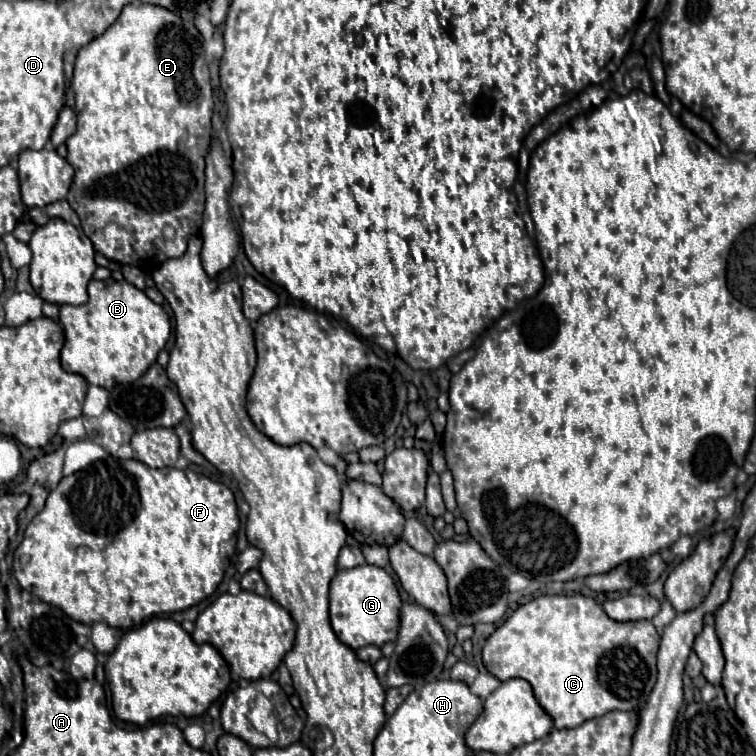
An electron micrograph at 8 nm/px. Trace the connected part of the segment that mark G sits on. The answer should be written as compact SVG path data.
M363 564L351 570L337 570L331 582L331 626L337 638L349 648L357 650L369 644L383 646L397 638L397 624L401 618L401 596L393 578L379 566Z

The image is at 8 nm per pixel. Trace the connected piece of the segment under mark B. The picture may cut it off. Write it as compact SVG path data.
M91 280L89 282L89 300L81 306L61 306L59 320L65 328L65 346L61 350L61 366L67 372L83 376L89 384L101 386L101 388L113 388L117 384L131 384L145 372L145 368L151 368L157 362L157 354L165 348L169 336L171 336L171 322L167 312L147 298L145 292L137 290L129 282L117 282L111 280Z

